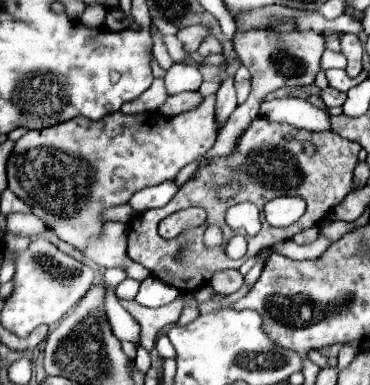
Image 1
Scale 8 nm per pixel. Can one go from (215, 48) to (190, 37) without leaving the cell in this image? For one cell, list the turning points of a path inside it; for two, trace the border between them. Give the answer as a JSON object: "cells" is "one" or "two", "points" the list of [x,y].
{"cells":"two","points":[[195,54],[195,51],[200,47],[200,44],[204,41],[204,38],[207,38],[209,35]]}

